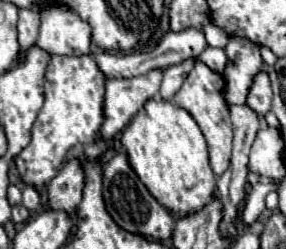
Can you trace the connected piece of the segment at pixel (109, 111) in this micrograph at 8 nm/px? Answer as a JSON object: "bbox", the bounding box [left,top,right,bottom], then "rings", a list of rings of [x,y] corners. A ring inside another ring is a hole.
{"bbox":[102,71,162,137],"rings":[[[150,71],[134,79],[108,79],[104,99],[104,125],[102,137],[116,137],[128,121],[142,109],[144,101],[158,95],[162,81],[160,71]]]}

